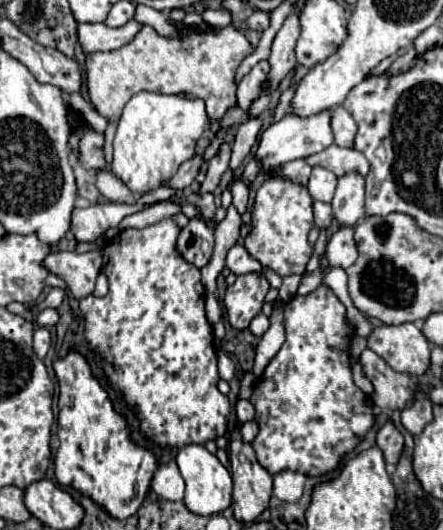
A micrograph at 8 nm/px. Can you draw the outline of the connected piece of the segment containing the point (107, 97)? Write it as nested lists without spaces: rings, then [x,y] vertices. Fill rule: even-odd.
[[[142,25],[138,35],[120,49],[86,55],[86,79],[90,101],[108,121],[118,121],[124,105],[140,91],[200,97],[206,101],[210,119],[222,119],[224,111],[236,105],[234,73],[246,55],[252,53],[248,39],[234,27],[198,31],[186,29],[180,39],[160,37],[152,27]]]

